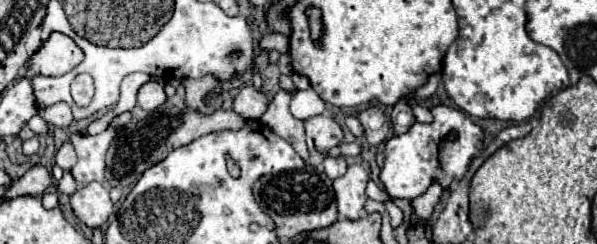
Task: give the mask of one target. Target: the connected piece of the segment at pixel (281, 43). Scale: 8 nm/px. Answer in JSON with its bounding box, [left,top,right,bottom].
[259,34,289,54]

